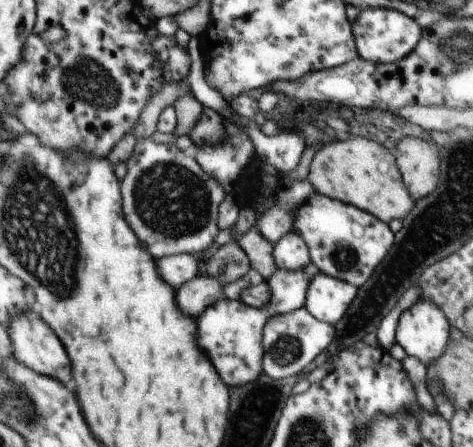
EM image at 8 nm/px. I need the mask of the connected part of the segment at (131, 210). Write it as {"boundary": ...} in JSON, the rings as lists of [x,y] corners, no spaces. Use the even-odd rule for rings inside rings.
{"boundary":[[[151,138],[136,144],[126,162],[127,172],[122,181],[122,210],[128,226],[136,232],[136,238],[154,256],[154,242],[164,254],[186,253],[201,257],[219,235],[217,225],[219,206],[226,192],[204,172],[191,151],[184,152],[174,144],[156,144]]]}

